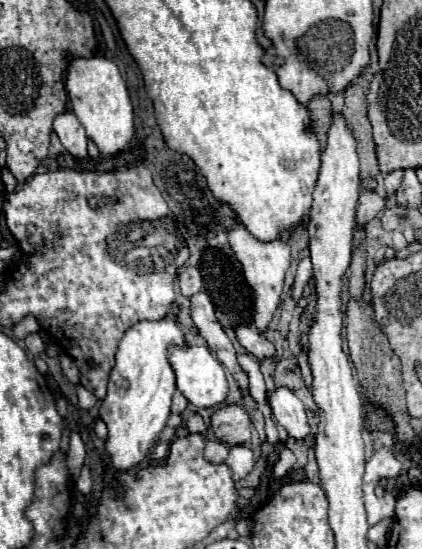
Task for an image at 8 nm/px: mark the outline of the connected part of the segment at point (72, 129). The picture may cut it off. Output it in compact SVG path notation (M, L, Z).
M64 112L56 116L54 120L54 132L58 134L62 146L74 156L74 158L86 158L86 146L88 138L84 132L84 126L78 122L78 118L72 112Z

